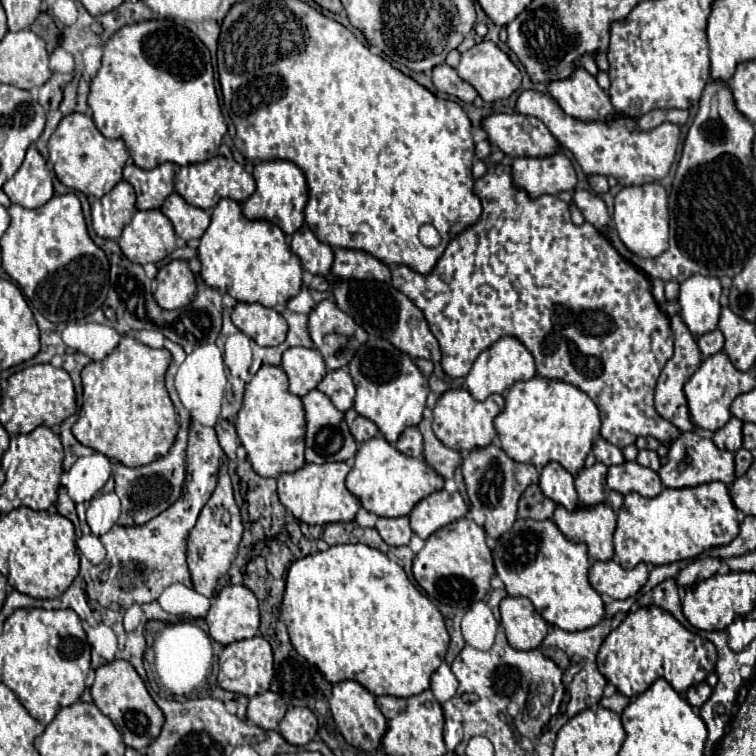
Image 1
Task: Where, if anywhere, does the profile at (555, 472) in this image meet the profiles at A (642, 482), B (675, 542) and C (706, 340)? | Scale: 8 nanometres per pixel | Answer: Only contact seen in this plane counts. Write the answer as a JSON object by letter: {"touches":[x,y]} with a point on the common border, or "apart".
{"A":"apart","B":"apart","C":"apart"}

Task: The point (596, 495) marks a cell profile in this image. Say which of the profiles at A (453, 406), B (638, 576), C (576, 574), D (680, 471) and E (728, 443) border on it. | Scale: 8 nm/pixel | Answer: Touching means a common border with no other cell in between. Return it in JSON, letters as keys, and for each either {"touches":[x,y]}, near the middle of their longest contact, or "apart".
{"A":"apart","B":"apart","C":"apart","D":"apart","E":"apart"}

